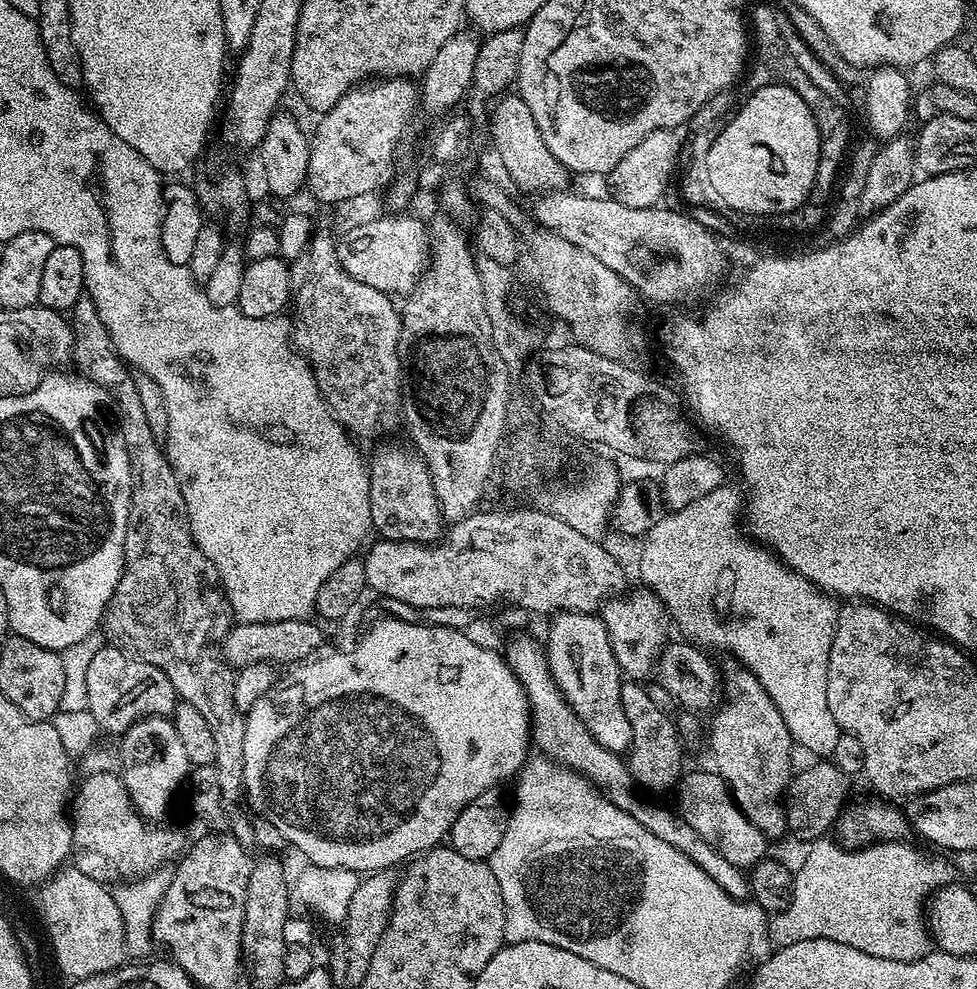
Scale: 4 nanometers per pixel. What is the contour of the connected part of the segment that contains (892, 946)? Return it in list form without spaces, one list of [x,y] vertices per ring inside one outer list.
[[[821,838],[811,841],[808,853],[804,856],[804,861],[800,864],[800,869],[795,869],[792,877],[792,897],[790,906],[781,912],[773,912],[768,917],[768,937],[773,949],[794,946],[794,942],[802,942],[810,938],[830,938],[834,942],[842,942],[846,946],[854,946],[854,950],[862,950],[862,954],[874,954],[874,958],[890,958],[891,960],[901,960],[910,962],[922,958],[930,950],[930,929],[926,919],[926,905],[929,903],[932,893],[943,888],[945,884],[953,883],[952,868],[944,860],[939,860],[936,856],[927,856],[924,852],[919,852],[914,845],[909,842],[881,842],[879,844],[869,844],[866,848],[846,848],[843,844],[832,838]]]

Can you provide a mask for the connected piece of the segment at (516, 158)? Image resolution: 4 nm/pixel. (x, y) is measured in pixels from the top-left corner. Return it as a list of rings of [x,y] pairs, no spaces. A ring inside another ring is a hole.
[[[504,94],[492,106],[492,113],[488,116],[488,132],[492,135],[491,143],[502,154],[505,177],[509,181],[512,179],[522,191],[532,192],[531,194],[567,189],[569,170],[562,166],[562,162],[558,162],[558,158],[554,158],[554,154],[550,154],[550,146],[542,142],[534,114],[530,114],[530,106],[526,106],[523,98],[518,94]]]

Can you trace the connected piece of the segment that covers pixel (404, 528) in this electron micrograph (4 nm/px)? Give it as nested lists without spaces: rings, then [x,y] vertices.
[[[386,444],[373,454],[372,460],[370,456],[368,481],[372,527],[381,540],[430,544],[440,539],[446,521],[440,514],[428,468],[415,451],[407,451],[403,452],[394,444]]]

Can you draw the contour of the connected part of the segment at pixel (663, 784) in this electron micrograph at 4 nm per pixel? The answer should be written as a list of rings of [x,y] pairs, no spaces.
[[[624,682],[620,685],[622,710],[626,710],[626,718],[632,727],[632,745],[628,747],[626,763],[633,781],[645,793],[671,793],[679,785],[681,775],[685,771],[684,748],[680,745],[680,736],[676,733],[671,718],[660,709],[659,702],[643,688],[644,686],[640,682]]]

